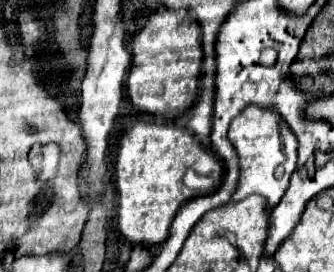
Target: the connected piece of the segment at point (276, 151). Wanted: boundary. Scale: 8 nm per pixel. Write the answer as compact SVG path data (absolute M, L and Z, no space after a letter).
M250 105L232 119L228 139L232 141L240 157L240 183L232 201L240 201L252 193L258 193L266 197L268 209L272 209L284 195L288 179L296 169L296 159L298 159L296 135L288 127L288 123L280 117L278 111Z

